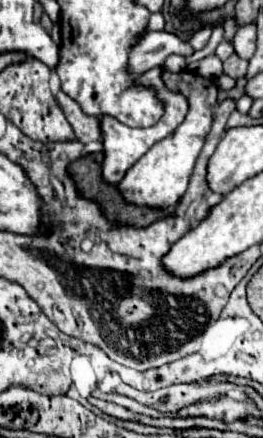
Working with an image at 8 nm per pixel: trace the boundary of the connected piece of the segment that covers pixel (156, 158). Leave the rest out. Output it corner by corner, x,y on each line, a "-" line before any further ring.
165,70
163,80
171,90
177,90
187,96
189,112
187,112
185,120
179,124
179,130
175,130
173,134
169,134
167,138
163,138
161,142
151,146
151,150
131,170
127,170
123,182
119,182
119,190
123,190
123,196
127,198
127,202
135,202
139,206
147,204
147,206
159,206
159,208
171,210
183,198
183,194
189,186
195,162
199,158
199,152
203,150
205,136
211,130
213,106
217,102
217,88
209,88
211,86
209,78
197,76
187,70
183,70
183,72

